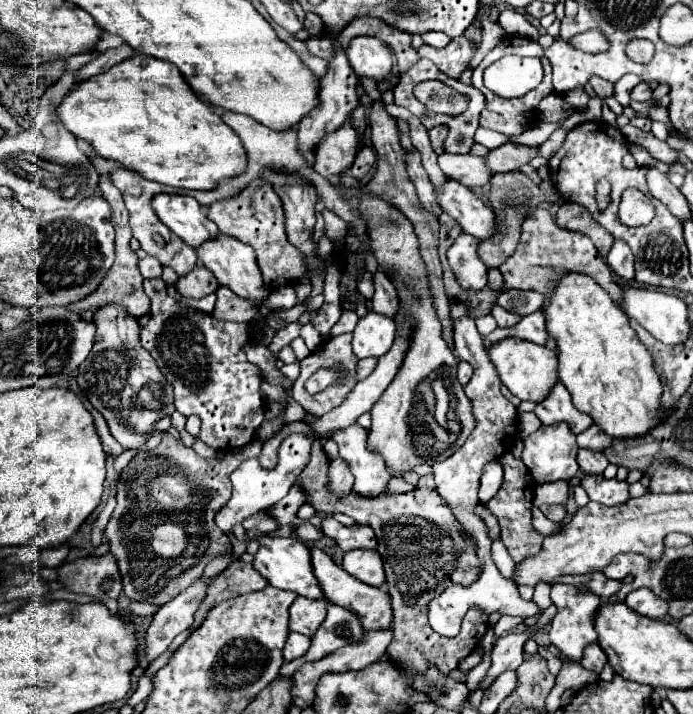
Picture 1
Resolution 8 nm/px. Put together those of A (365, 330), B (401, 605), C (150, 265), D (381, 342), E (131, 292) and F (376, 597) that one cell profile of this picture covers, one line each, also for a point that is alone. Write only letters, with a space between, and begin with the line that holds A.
A D
B
C
E
F

